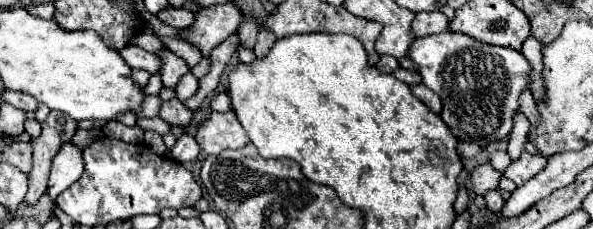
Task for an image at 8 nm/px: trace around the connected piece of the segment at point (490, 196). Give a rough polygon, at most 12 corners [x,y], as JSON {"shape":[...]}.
{"shape":[[497,190],[485,194],[487,208],[499,212],[505,204]]}

